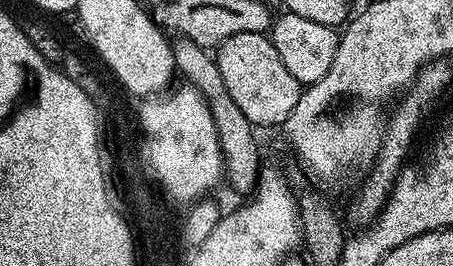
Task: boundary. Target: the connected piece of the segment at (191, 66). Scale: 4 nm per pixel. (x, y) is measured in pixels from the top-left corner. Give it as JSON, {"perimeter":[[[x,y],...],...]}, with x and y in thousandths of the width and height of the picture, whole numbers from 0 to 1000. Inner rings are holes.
{"perimeter":[[[397,143],[380,165],[380,214],[389,237],[389,271],[406,282],[404,297],[426,331],[439,331],[453,376],[459,380],[459,395],[468,402],[477,485],[486,492],[486,553],[494,564],[499,692],[506,692],[521,722],[554,726],[565,703],[578,628],[574,571],[565,560],[563,504],[567,500],[561,492],[558,466],[543,444],[543,429],[534,429],[534,414],[517,398],[517,368],[508,368],[499,338],[499,308],[490,308],[490,263],[481,263],[475,207],[461,184]]]}

